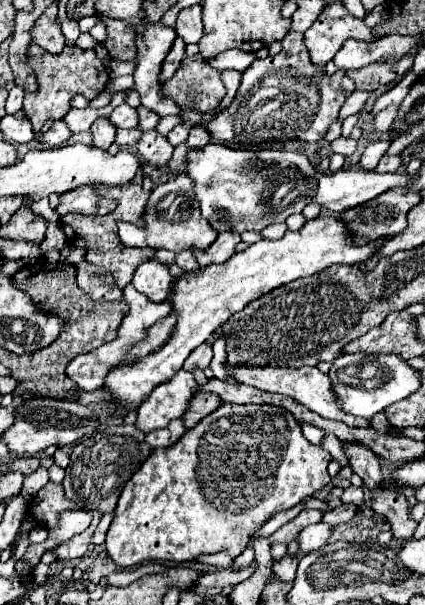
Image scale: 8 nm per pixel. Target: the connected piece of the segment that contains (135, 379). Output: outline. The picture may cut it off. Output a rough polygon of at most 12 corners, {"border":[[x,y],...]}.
{"border":[[309,220],[223,264],[185,272],[159,352],[117,366],[113,412],[139,406],[255,298],[331,264],[363,262],[343,220]]}

